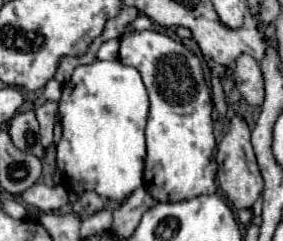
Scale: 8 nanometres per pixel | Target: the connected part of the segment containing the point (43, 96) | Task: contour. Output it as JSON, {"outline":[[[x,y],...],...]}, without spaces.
{"outline":[[[50,79],[50,81],[46,83],[46,87],[40,91],[40,95],[36,97],[34,105],[36,105],[36,103],[46,103],[48,99],[52,99],[52,101],[58,101],[58,99],[60,99],[60,95],[62,95],[60,83],[58,83],[56,79]]]}

